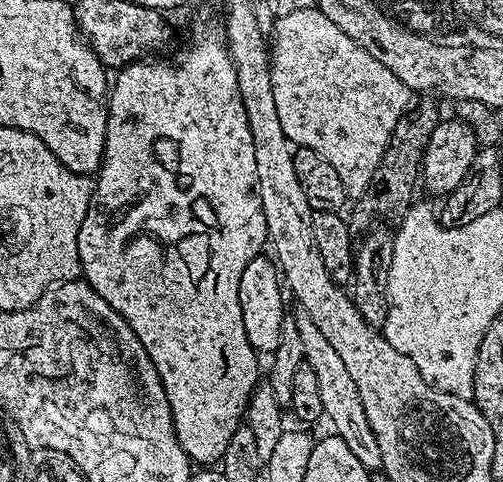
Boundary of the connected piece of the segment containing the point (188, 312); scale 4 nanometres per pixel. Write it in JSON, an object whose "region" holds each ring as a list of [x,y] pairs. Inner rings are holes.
{"region":[[[203,16],[200,20],[193,21],[191,37],[179,52],[179,64],[166,64],[159,59],[163,58],[152,59],[155,60],[152,64],[127,64],[114,73],[107,101],[107,141],[103,147],[103,163],[99,165],[97,173],[99,181],[94,181],[91,205],[87,207],[85,222],[81,222],[81,230],[77,234],[79,266],[82,279],[86,280],[89,286],[93,286],[93,290],[97,290],[97,294],[101,294],[101,298],[105,298],[109,306],[113,306],[113,310],[123,315],[125,322],[129,322],[133,334],[137,334],[141,346],[145,346],[161,378],[161,386],[165,386],[165,394],[169,398],[175,423],[175,433],[185,454],[196,465],[211,466],[222,461],[225,446],[229,446],[233,430],[241,427],[251,392],[261,380],[260,357],[249,338],[245,338],[245,322],[241,322],[239,287],[245,266],[253,262],[253,258],[260,255],[268,243],[267,227],[259,190],[255,187],[257,169],[253,137],[250,133],[250,124],[253,120],[245,116],[245,107],[242,106],[241,94],[238,93],[237,74],[224,40],[224,25],[211,16]]]}

